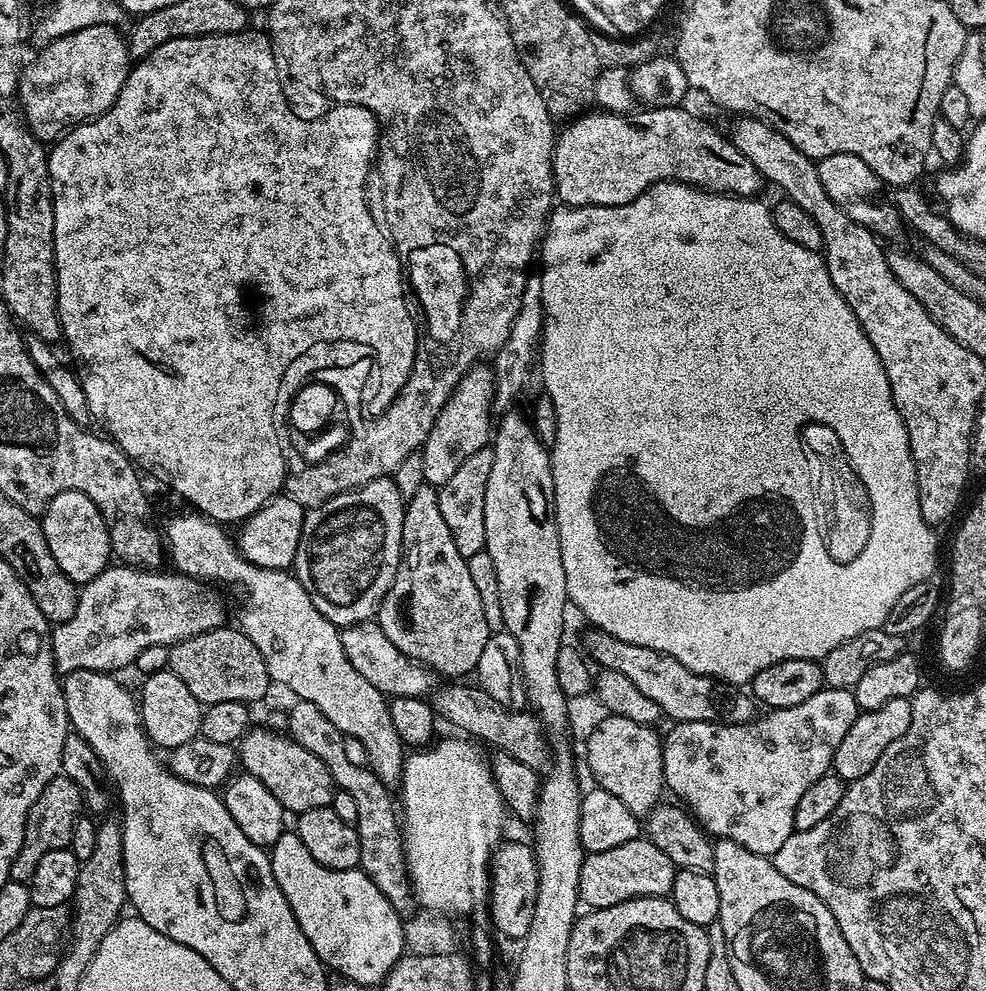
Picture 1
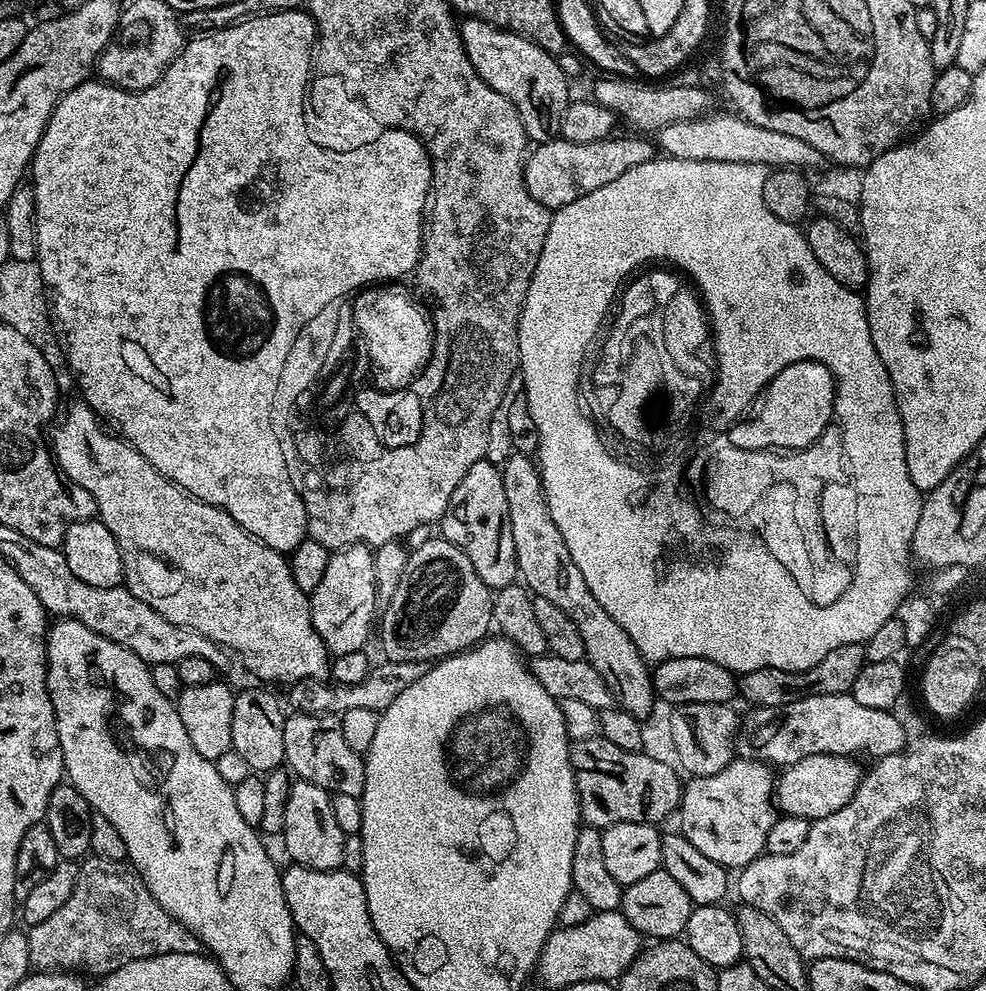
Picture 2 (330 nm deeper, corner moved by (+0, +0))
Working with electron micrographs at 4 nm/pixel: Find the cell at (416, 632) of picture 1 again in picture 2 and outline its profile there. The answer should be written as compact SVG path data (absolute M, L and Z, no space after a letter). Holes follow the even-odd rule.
M433 538L424 546L414 549L408 557L406 574L402 574L402 582L394 593L394 598L384 609L378 620L378 636L384 647L384 656L398 662L411 660L426 660L435 662L446 656L455 656L485 639L489 635L492 623L493 589L487 588L474 574L474 566L470 566L470 558L458 550L449 540Z

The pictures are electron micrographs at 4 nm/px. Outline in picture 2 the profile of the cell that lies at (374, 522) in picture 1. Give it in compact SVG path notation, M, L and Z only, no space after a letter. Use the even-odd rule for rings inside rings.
M349 544L347 548L333 551L321 581L310 593L314 630L318 630L318 638L322 638L333 657L361 651L368 635L371 632L373 635L378 609L372 554L373 549L366 544Z

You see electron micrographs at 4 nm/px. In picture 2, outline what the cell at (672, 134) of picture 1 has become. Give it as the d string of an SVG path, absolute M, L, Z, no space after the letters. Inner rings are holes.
M465 19L459 29L470 66L474 66L480 77L494 90L498 90L498 94L507 98L514 110L518 110L529 141L557 139L563 114L570 103L570 80L559 69L557 57L542 50L534 42L502 28L495 28L484 20Z

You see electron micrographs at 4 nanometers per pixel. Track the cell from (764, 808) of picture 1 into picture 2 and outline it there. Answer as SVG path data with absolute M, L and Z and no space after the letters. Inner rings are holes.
M733 758L718 774L693 776L680 793L679 835L685 836L710 862L739 870L764 852L766 834L774 826L774 772L762 760Z

